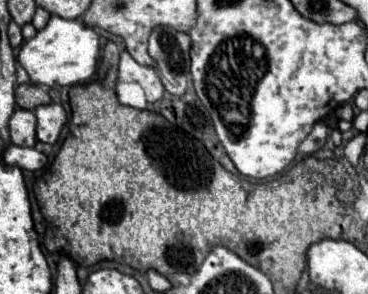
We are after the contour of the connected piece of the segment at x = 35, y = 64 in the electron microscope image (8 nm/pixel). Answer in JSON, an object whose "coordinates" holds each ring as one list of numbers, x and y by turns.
{"coordinates":[[52,16,48,24,42,30,38,30,34,38,22,44,18,62,28,72,32,84,72,86,86,82,96,72,98,50,100,50,100,42,92,26,86,26,80,20,66,20,60,16]]}

